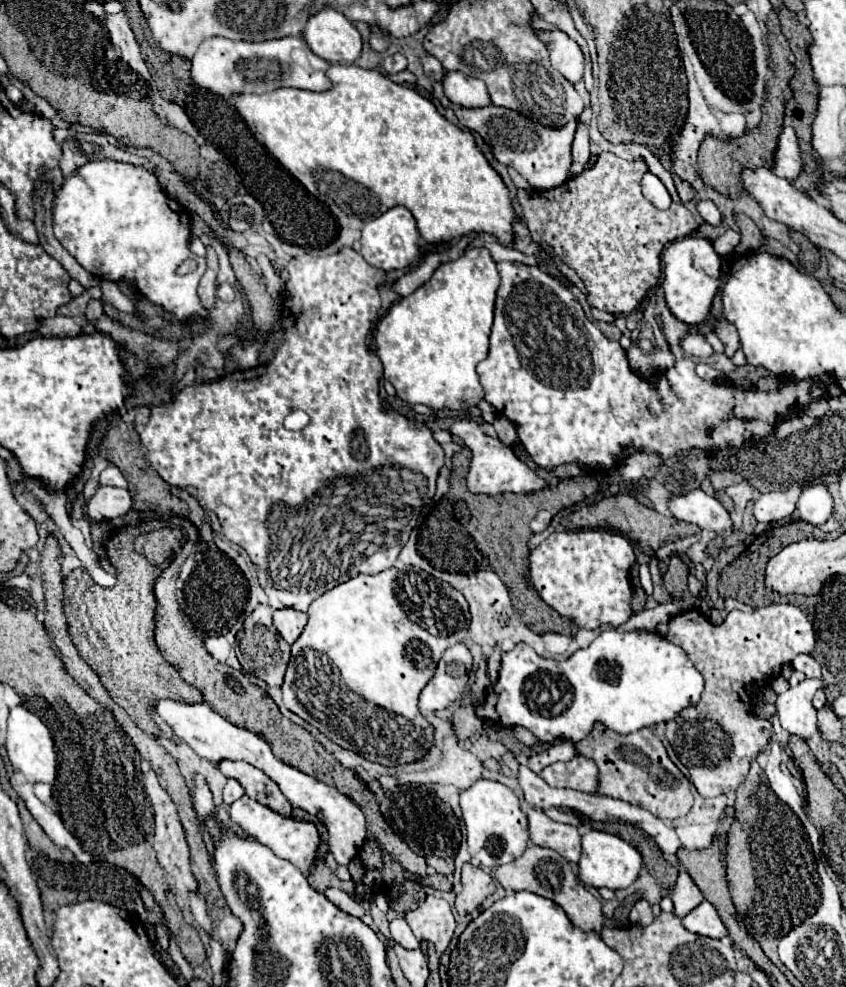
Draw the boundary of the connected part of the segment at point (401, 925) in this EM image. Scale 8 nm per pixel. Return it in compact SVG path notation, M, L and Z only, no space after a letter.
M393 918L389 922L389 930L391 930L391 938L397 944L401 944L403 948L419 948L419 940L411 932L409 924L405 922L405 918Z

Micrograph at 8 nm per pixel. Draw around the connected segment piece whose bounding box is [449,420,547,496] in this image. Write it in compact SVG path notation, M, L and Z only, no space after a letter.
M459 420L459 422L455 422L451 426L449 432L459 436L469 446L469 450L473 452L473 459L466 477L466 483L470 492L492 496L505 492L524 494L541 490L547 486L547 482L541 476L537 476L525 462L521 462L509 446L505 446L499 438L491 438L491 436L483 434L483 430L481 430L481 426L477 422L473 422L473 420Z

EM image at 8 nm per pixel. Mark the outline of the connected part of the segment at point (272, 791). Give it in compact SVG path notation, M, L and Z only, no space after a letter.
M219 760L215 768L221 770L221 774L225 774L227 778L235 778L245 788L247 796L251 796L253 800L269 806L271 810L283 816L291 816L291 802L279 792L279 786L259 768L247 762L233 762L233 760Z

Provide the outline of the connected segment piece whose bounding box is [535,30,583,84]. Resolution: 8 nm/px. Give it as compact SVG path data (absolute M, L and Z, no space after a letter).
M535 30L537 38L543 40L551 54L551 66L559 70L571 84L583 78L583 54L577 42L559 30Z

